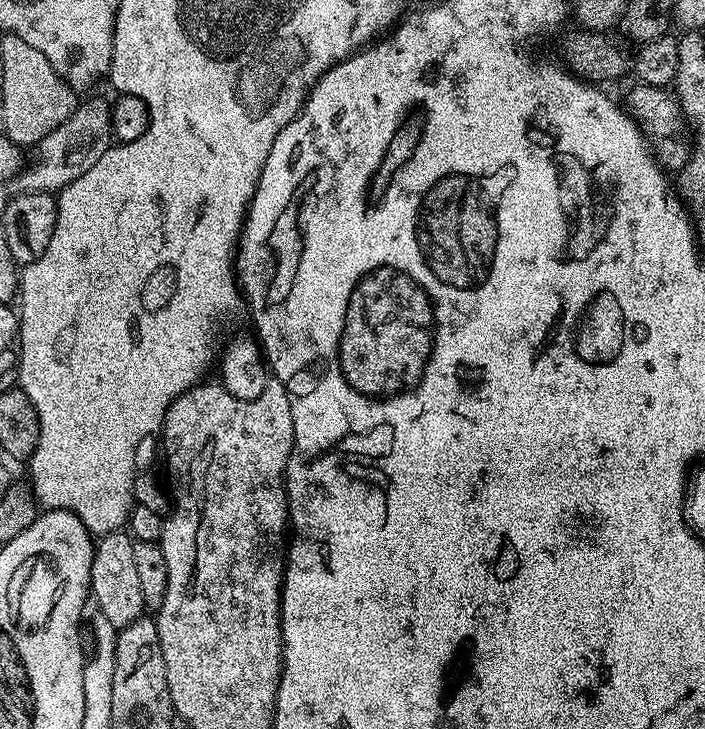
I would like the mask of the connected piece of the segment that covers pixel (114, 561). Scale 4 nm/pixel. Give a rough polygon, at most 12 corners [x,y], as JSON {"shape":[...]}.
{"shape":[[136,540],[95,541],[91,599],[117,630],[145,615]]}

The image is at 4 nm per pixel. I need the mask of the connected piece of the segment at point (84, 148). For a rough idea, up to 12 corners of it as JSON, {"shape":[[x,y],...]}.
{"shape":[[109,101],[77,103],[16,173],[16,194],[59,193],[113,147]]}

